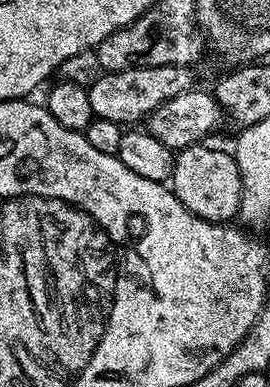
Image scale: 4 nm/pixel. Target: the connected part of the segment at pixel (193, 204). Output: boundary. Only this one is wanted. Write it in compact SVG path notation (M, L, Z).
M196 143L175 152L176 160L170 180L170 190L198 217L211 223L231 224L240 213L240 194L242 193L242 177L240 165L235 154L227 155L216 147L208 147L204 143Z

